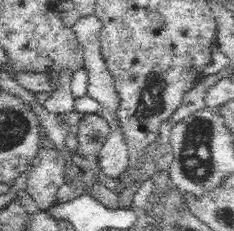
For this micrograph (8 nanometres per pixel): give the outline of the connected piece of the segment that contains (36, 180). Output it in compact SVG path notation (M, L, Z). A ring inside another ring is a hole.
M43 146L28 166L26 191L34 198L40 209L48 210L56 203L56 193L66 182L64 156L57 148L48 149Z

